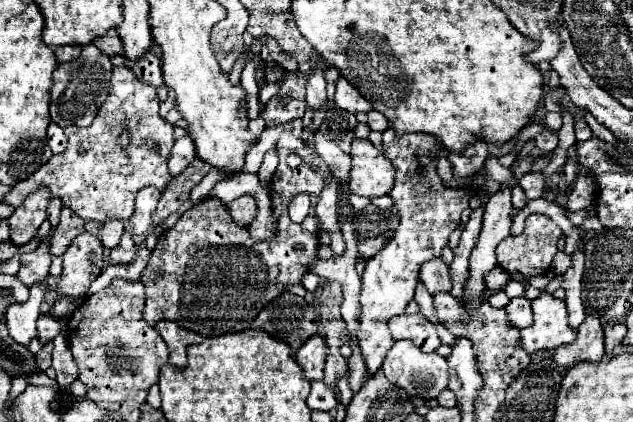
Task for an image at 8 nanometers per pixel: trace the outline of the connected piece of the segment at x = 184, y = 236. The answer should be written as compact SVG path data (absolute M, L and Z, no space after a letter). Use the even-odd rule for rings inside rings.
M299 150L301 156L301 166L299 168L289 168L285 158L281 156L279 166L273 174L273 178L267 184L269 196L271 196L271 210L273 214L283 214L283 220L277 222L277 232L273 238L259 242L253 240L249 234L249 226L239 226L231 218L227 204L219 198L205 198L193 208L189 208L173 228L165 230L151 252L149 264L141 274L141 282L145 286L147 302L143 310L143 318L155 326L159 320L173 320L179 326L193 330L205 338L209 336L219 336L227 332L241 332L251 326L255 316L265 308L273 298L277 298L281 292L285 292L287 284L301 284L301 278L311 270L311 264L319 260L319 218L315 214L315 204L321 194L321 190L327 186L327 176L329 176L329 166L323 162L321 156L317 156L311 150ZM299 192L309 192L311 196L311 210L305 218L303 224L295 224L289 220L287 206L289 202L299 194Z

